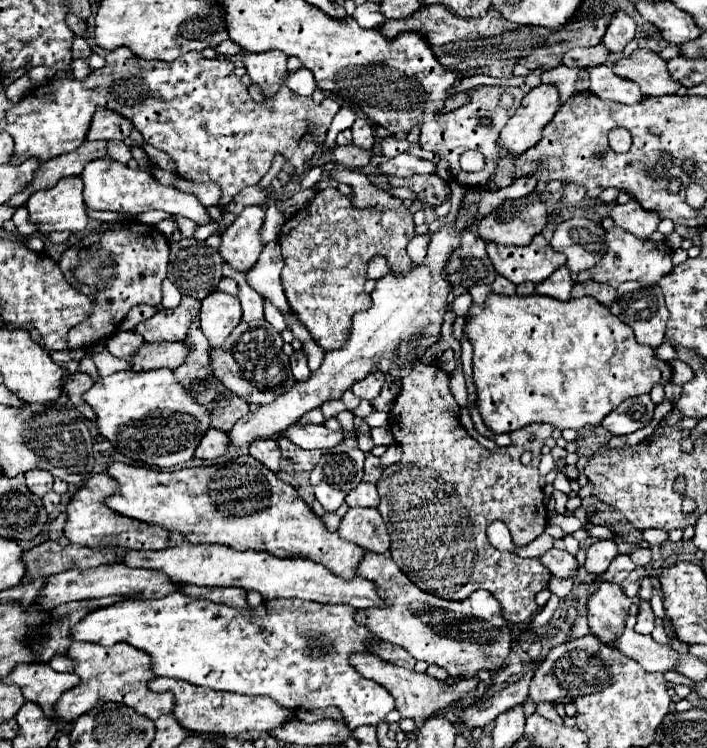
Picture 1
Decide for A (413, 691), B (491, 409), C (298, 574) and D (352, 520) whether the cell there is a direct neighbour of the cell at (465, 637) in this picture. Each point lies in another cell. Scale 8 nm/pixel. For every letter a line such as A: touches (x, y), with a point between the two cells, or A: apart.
A: touches (467, 678)
B: apart
C: touches (376, 592)
D: touches (376, 552)

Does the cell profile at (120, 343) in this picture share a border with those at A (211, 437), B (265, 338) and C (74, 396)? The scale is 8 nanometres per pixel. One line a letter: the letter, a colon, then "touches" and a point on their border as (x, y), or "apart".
A: apart
B: apart
C: apart

